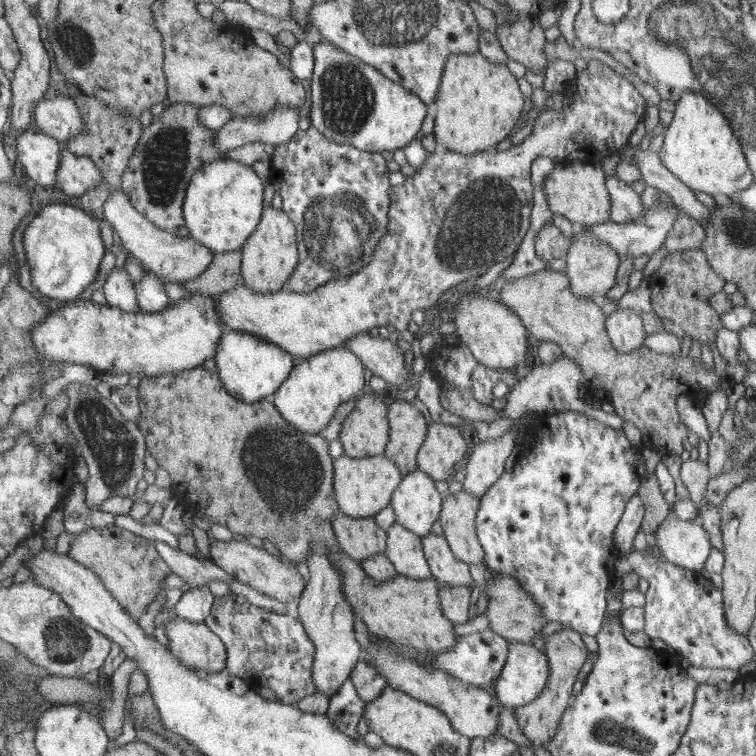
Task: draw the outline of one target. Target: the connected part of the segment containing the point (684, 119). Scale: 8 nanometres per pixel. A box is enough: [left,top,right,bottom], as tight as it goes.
[657,91,755,197]

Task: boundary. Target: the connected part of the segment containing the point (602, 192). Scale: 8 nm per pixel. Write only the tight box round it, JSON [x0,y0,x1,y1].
[543,162,611,227]

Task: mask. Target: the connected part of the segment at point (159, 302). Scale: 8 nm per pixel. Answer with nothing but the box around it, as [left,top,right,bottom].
[135,270,169,313]

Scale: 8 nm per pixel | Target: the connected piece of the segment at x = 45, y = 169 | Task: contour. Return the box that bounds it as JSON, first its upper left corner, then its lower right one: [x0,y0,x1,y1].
[11,129,63,188]

